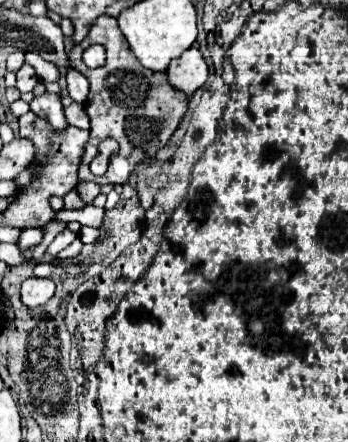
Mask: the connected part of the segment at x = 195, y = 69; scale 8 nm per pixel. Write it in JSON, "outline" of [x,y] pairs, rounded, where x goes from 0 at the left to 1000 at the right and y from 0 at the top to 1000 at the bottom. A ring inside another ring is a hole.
{"outline":[[[543,109],[520,131],[503,131],[480,154],[486,190],[503,204],[520,204],[532,217],[549,217],[566,199],[578,199],[595,172],[595,145],[566,109]]]}

